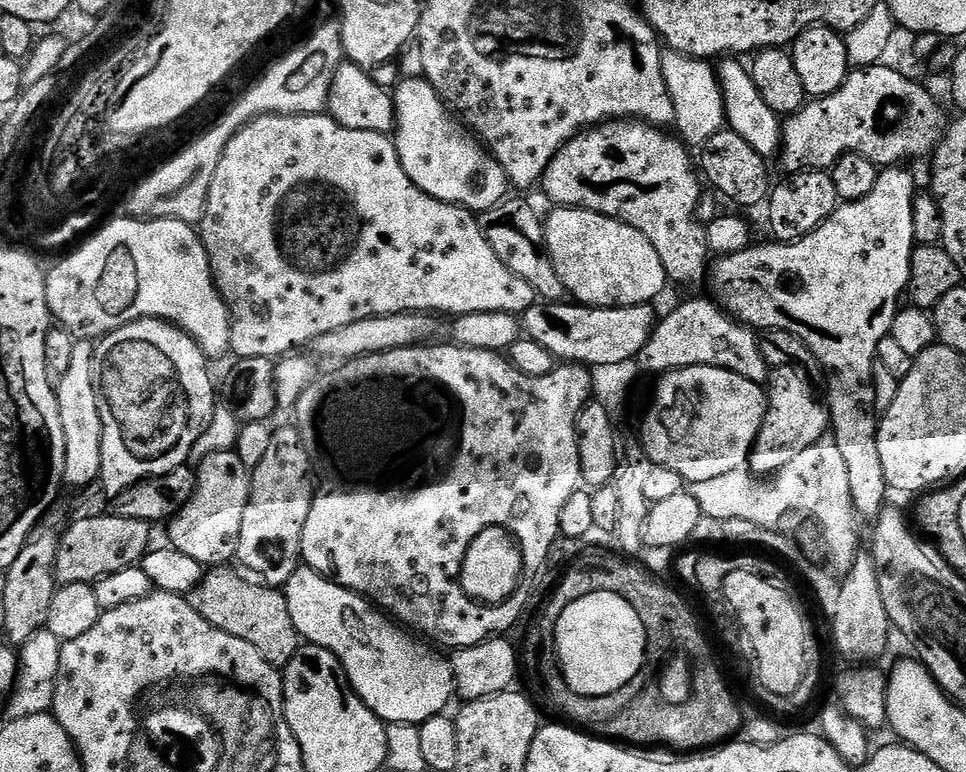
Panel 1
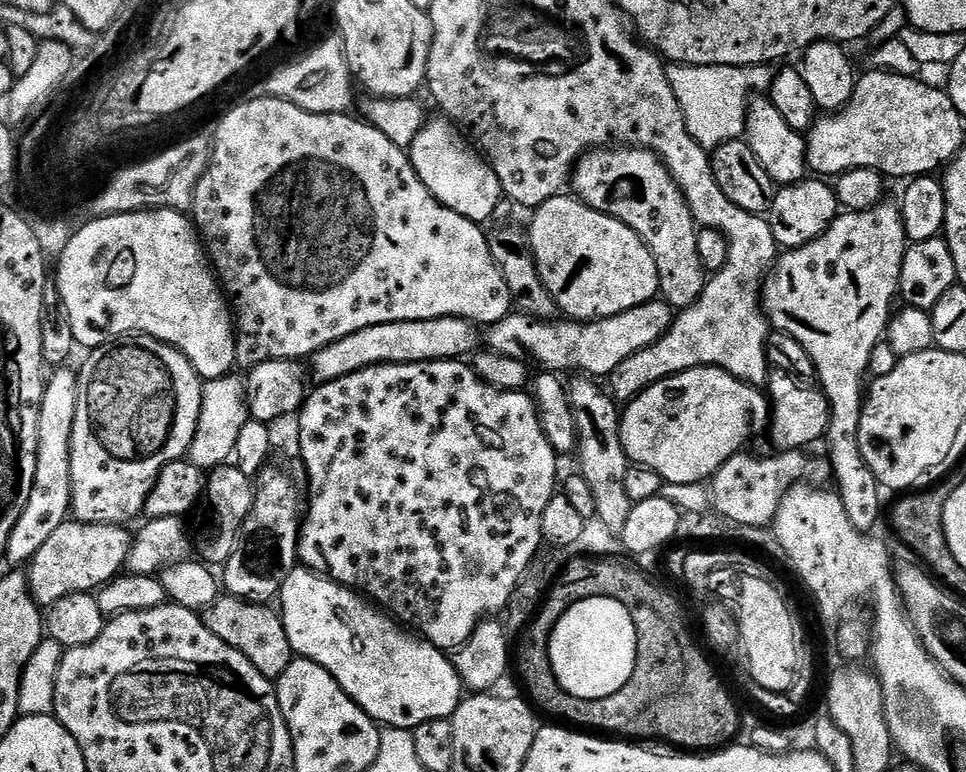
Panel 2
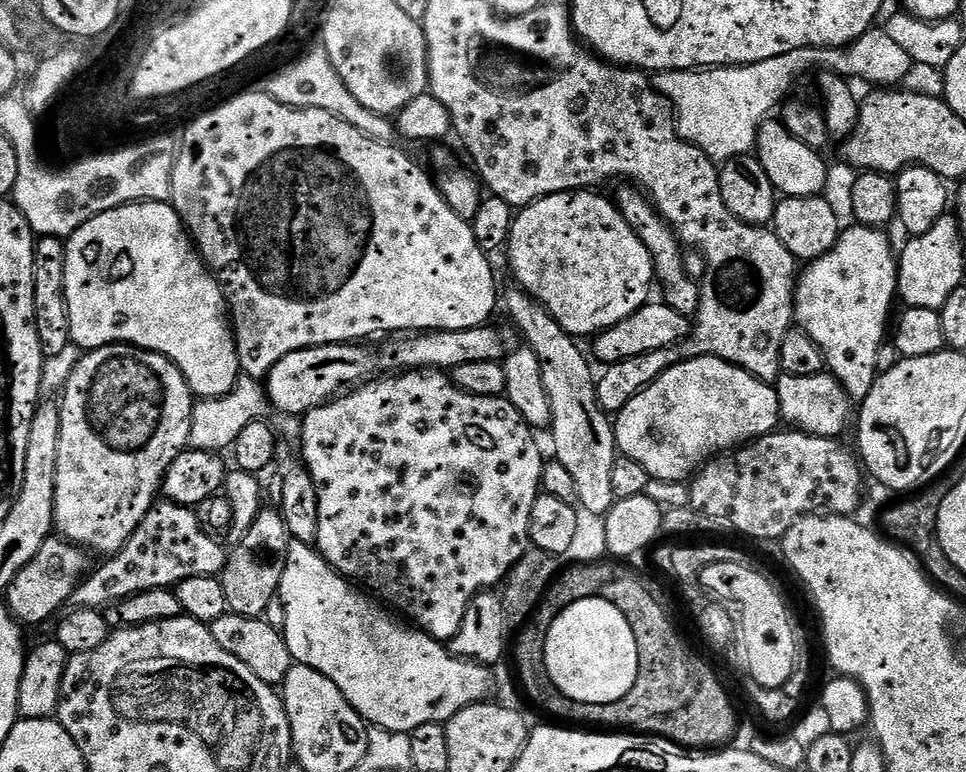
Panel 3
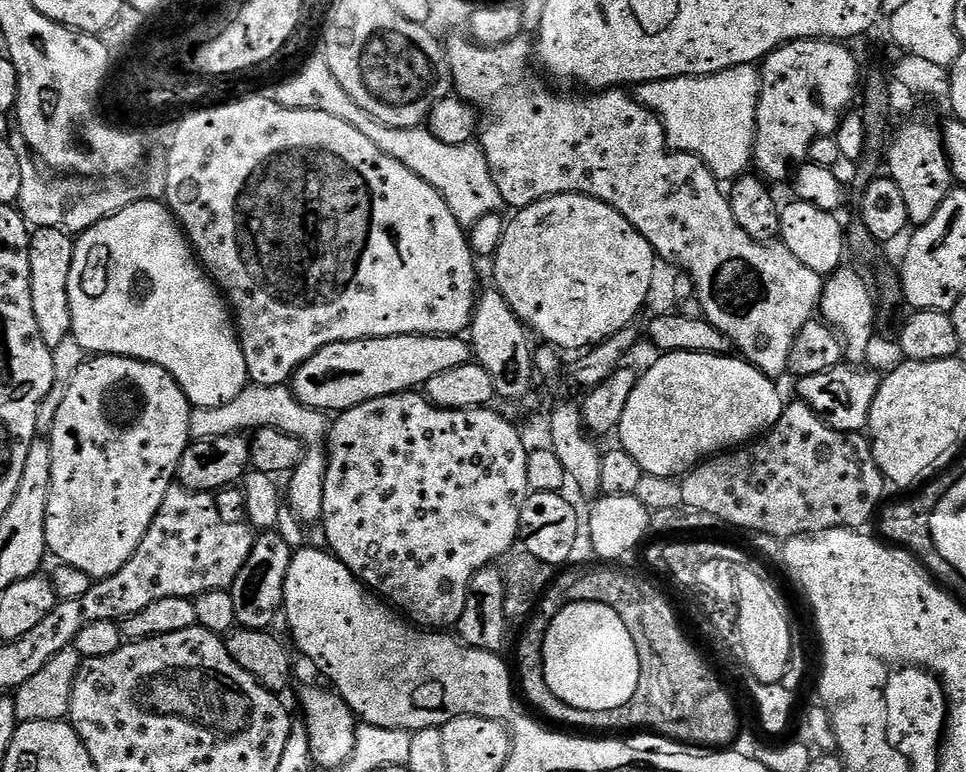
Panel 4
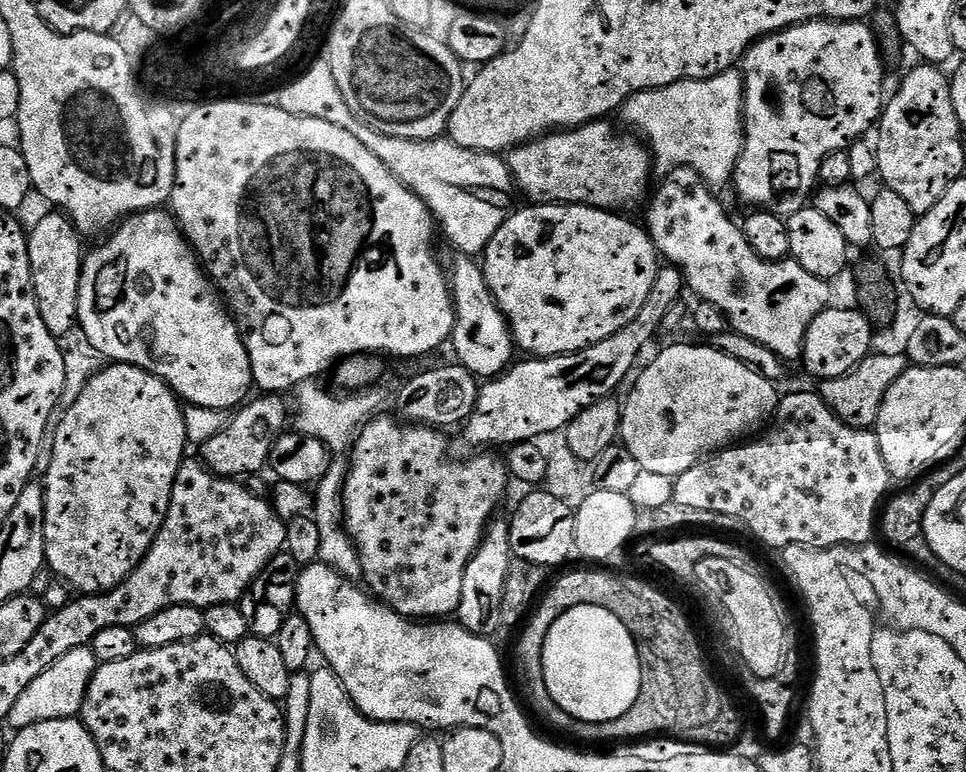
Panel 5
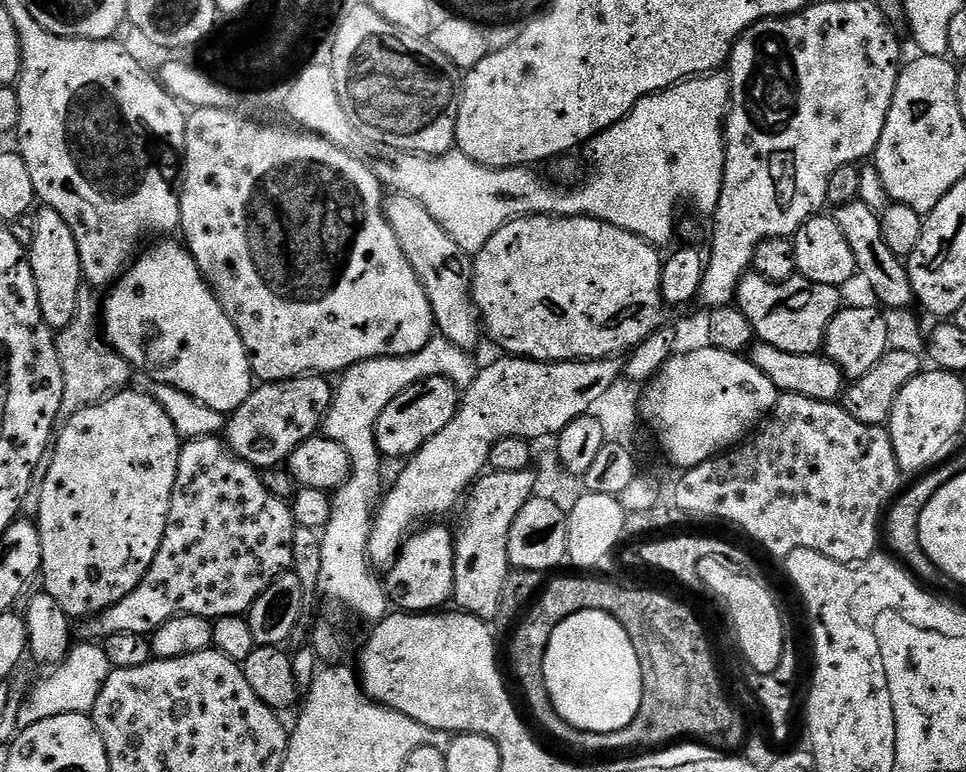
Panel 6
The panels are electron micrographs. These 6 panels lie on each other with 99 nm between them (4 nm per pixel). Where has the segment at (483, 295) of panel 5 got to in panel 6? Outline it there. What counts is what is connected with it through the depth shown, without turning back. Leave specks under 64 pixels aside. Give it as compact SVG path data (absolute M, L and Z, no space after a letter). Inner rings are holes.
M403 194L393 197L393 200L391 197L385 203L384 214L430 298L439 335L454 342L454 346L476 350L485 330L480 312L472 300L473 257L464 252L462 246L458 246L458 242L454 242L454 238L450 238L450 234L446 234L438 222L434 222L434 218L430 218L430 210L426 210L422 202Z

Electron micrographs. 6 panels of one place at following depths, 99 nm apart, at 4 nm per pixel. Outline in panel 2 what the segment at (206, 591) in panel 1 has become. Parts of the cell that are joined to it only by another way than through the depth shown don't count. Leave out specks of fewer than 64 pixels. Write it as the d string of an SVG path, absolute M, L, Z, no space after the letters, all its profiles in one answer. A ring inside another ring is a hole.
M222 594L209 608L203 609L202 619L214 638L222 638L226 646L234 646L234 650L246 654L246 658L250 658L250 662L254 662L254 666L258 666L261 674L270 681L279 680L294 658L283 619L279 611L268 604L252 604L249 600Z

